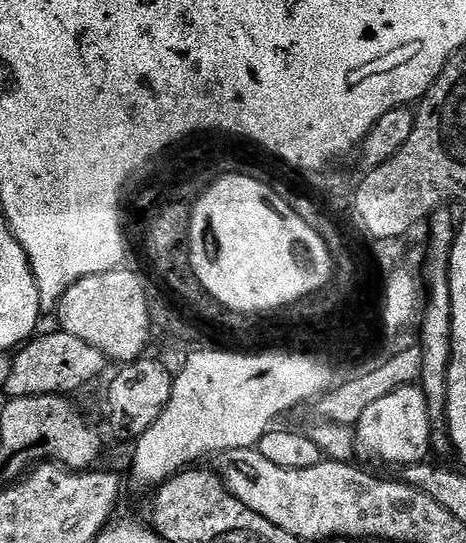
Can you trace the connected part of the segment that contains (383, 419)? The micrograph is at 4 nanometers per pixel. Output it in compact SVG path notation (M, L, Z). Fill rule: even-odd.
M411 385L380 397L376 405L364 409L364 417L356 425L356 439L378 459L386 463L398 463L399 468L421 463L432 451L432 428L426 398L421 386Z

